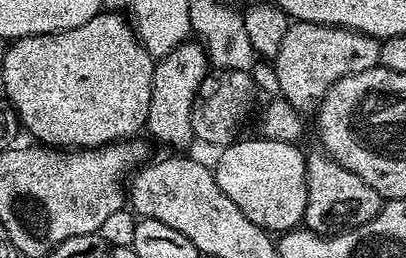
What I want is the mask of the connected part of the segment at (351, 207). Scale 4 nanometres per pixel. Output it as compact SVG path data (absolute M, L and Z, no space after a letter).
M308 152L307 158L307 202L302 224L313 233L330 235L342 233L344 229L356 229L358 225L369 223L379 213L385 203L361 175L353 175L341 163L337 163L325 152Z

